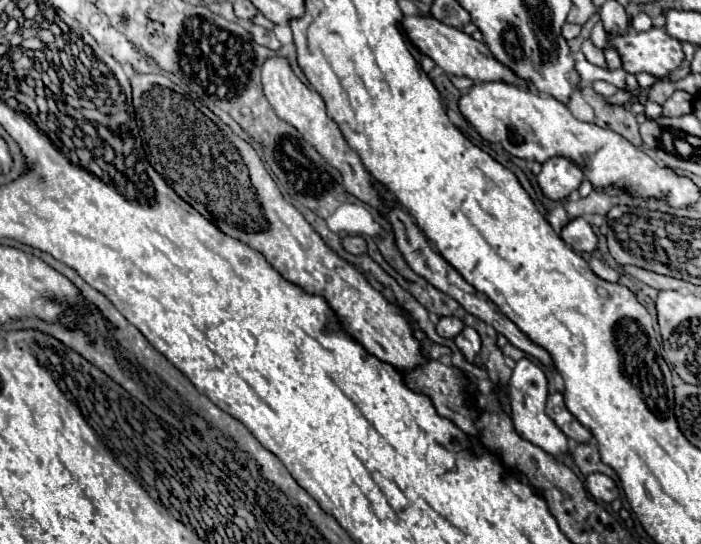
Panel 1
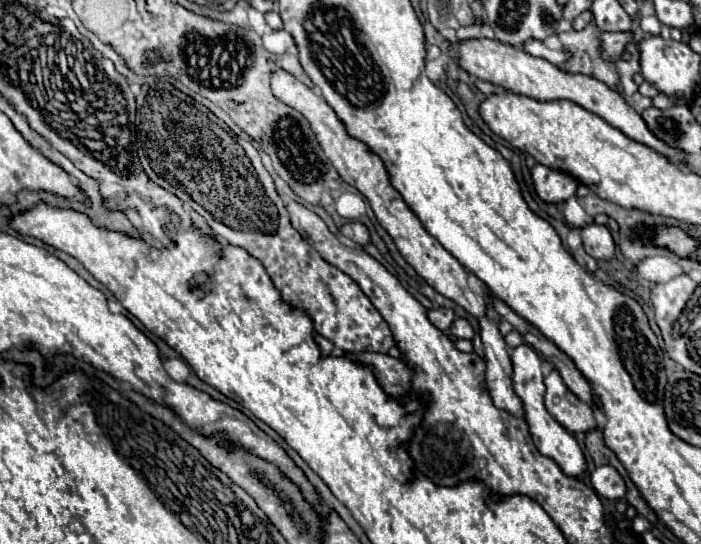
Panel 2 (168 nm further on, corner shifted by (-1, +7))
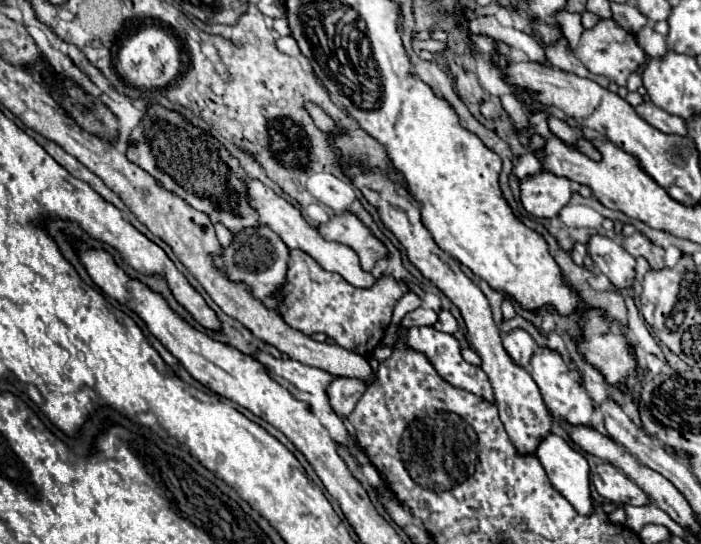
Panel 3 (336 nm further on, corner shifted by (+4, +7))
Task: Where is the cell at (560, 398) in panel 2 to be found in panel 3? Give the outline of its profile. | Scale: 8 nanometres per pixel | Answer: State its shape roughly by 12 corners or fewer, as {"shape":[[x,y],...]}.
{"shape":[[538,347],[532,379],[560,423],[590,425],[594,401],[562,355]]}

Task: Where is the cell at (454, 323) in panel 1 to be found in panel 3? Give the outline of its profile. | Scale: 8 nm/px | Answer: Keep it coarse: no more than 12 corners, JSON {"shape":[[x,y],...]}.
{"shape":[[418,307],[404,315],[400,327],[434,325],[438,313]]}

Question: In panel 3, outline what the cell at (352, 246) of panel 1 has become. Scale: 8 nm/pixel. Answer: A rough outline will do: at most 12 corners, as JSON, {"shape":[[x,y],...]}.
{"shape":[[350,211],[318,227],[326,241],[350,247],[362,271],[388,259],[386,245]]}

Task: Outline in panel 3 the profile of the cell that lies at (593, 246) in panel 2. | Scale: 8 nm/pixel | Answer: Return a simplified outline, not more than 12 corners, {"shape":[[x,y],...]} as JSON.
{"shape":[[594,235],[588,253],[616,289],[636,285],[636,259]]}

